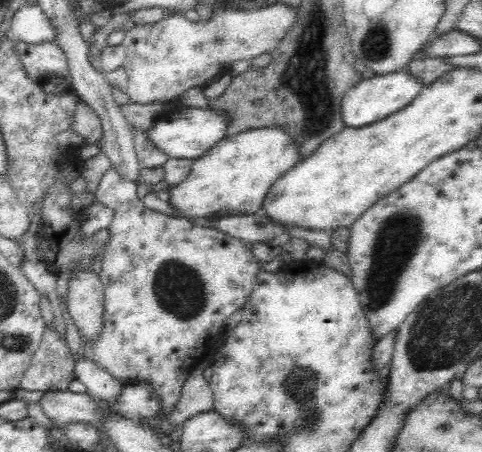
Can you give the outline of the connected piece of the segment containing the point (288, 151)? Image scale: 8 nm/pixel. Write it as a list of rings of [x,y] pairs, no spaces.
[[[278,126],[254,128],[239,134],[227,135],[210,148],[204,155],[194,159],[189,176],[179,186],[168,189],[171,206],[183,214],[203,218],[217,218],[256,213],[262,208],[265,196],[273,184],[285,175],[300,160],[298,142],[284,129]]]

